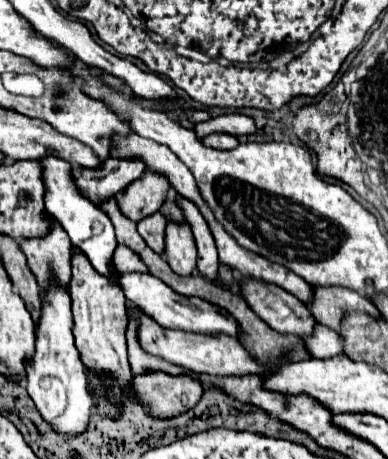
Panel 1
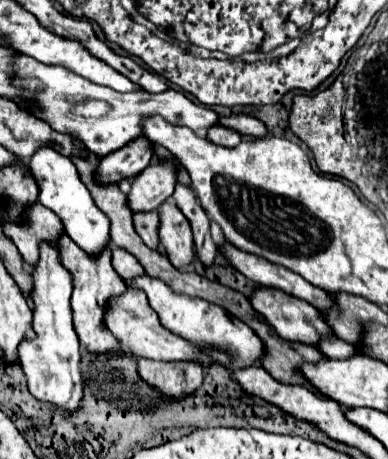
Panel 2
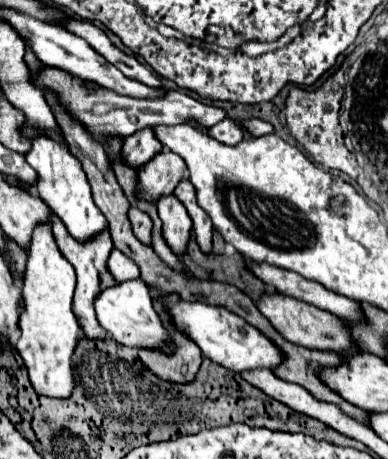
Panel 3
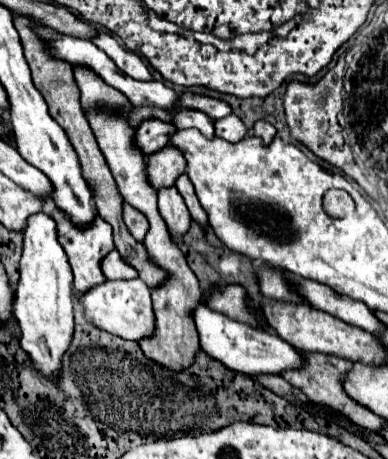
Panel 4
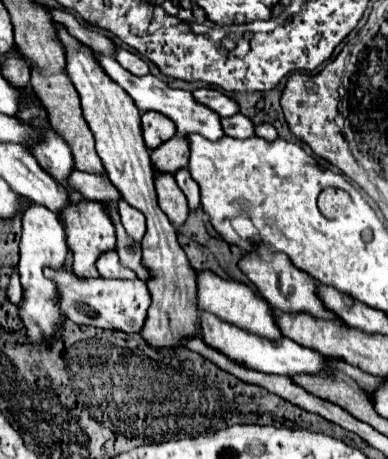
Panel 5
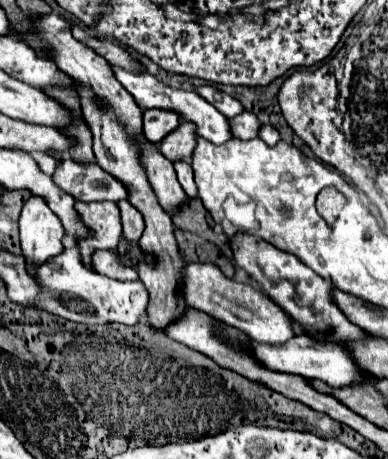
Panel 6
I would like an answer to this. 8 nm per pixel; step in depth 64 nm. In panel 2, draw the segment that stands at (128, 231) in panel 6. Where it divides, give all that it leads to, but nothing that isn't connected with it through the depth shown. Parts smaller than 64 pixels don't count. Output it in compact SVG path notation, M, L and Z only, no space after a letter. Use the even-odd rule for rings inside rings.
M140 212L134 214L134 228L144 240L144 244L152 250L158 250L160 238L158 238L158 228L160 228L160 216L158 212Z

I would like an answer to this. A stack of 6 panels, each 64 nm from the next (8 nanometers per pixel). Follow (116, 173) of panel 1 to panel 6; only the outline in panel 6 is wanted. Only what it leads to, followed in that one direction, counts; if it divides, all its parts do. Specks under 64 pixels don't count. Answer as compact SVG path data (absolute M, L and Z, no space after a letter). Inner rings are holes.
M146 110L144 112L144 136L152 142L160 142L164 136L168 136L172 130L176 130L180 124L180 118L176 112L166 110Z

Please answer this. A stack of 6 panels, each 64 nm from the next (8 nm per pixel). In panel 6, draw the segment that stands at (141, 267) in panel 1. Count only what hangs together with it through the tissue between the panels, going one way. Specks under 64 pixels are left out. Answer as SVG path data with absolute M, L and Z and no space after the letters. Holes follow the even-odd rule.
M94 252L94 256L92 256L92 268L98 274L114 278L114 280L136 280L138 278L138 272L134 268L122 266L116 260L114 252Z

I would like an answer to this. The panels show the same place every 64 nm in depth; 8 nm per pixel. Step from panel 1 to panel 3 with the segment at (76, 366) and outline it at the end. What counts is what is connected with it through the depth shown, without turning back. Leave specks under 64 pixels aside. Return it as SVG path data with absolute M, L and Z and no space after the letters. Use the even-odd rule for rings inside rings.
M50 224L36 226L24 272L24 286L22 286L24 310L20 318L22 336L16 342L16 350L24 360L32 388L40 396L64 400L72 396L76 386L72 364L72 354L78 344L78 322L72 312L74 284L76 284L74 268L64 260L64 256L60 256Z

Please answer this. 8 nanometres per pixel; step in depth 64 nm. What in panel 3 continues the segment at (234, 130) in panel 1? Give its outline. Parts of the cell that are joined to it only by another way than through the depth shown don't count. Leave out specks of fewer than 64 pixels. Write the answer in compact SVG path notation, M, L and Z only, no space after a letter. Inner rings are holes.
M252 118L252 120L246 120L246 122L238 122L244 130L248 130L252 136L266 136L266 134L272 134L274 128L272 124L264 122L264 120L258 120L258 118Z

